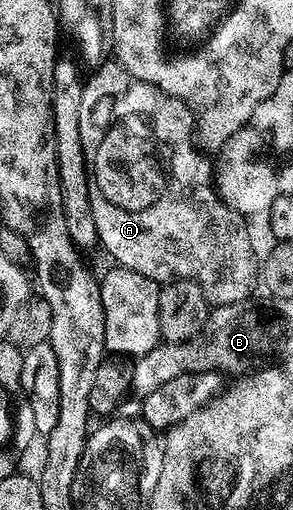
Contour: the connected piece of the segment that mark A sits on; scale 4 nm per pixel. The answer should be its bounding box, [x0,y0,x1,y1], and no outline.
[78,59,258,306]

